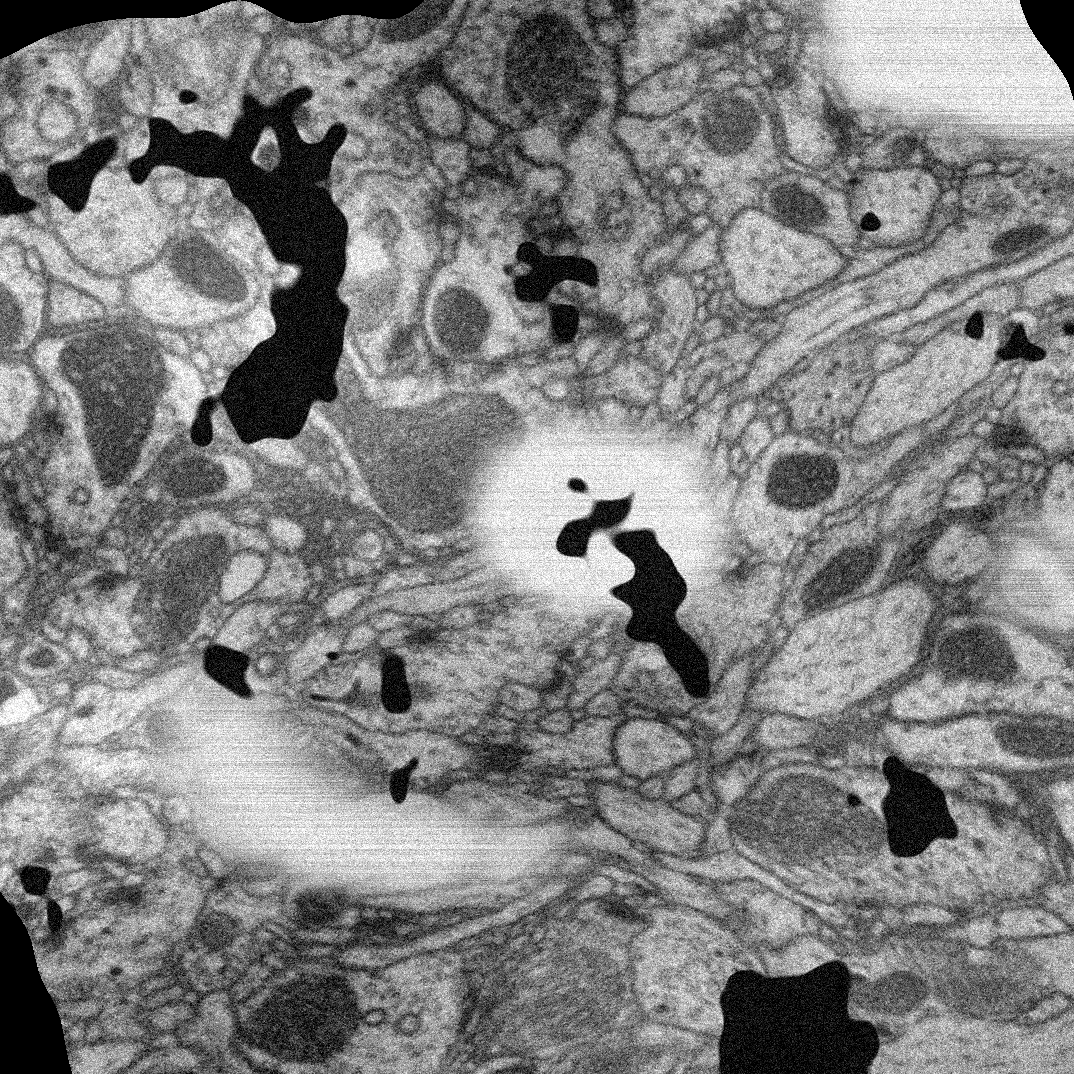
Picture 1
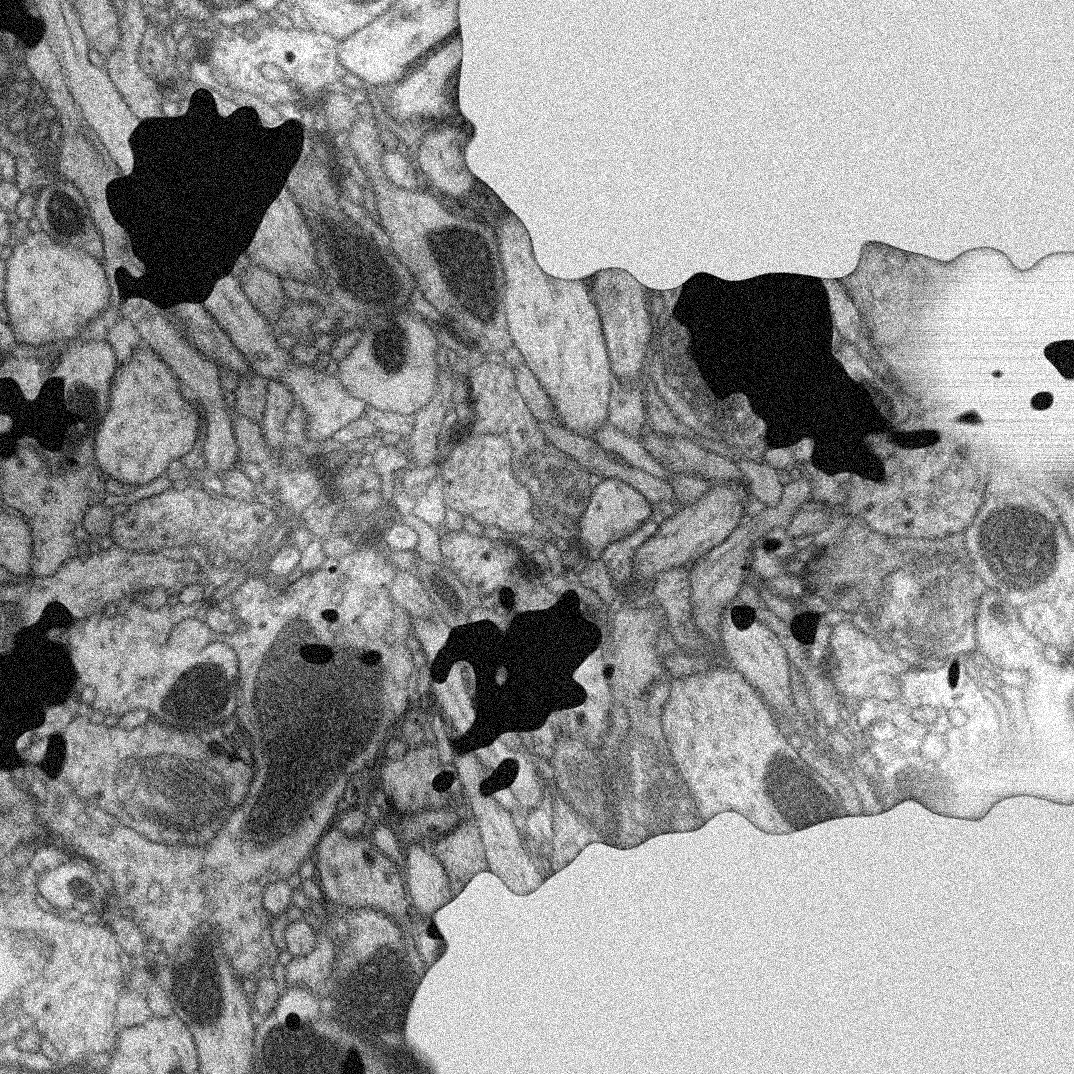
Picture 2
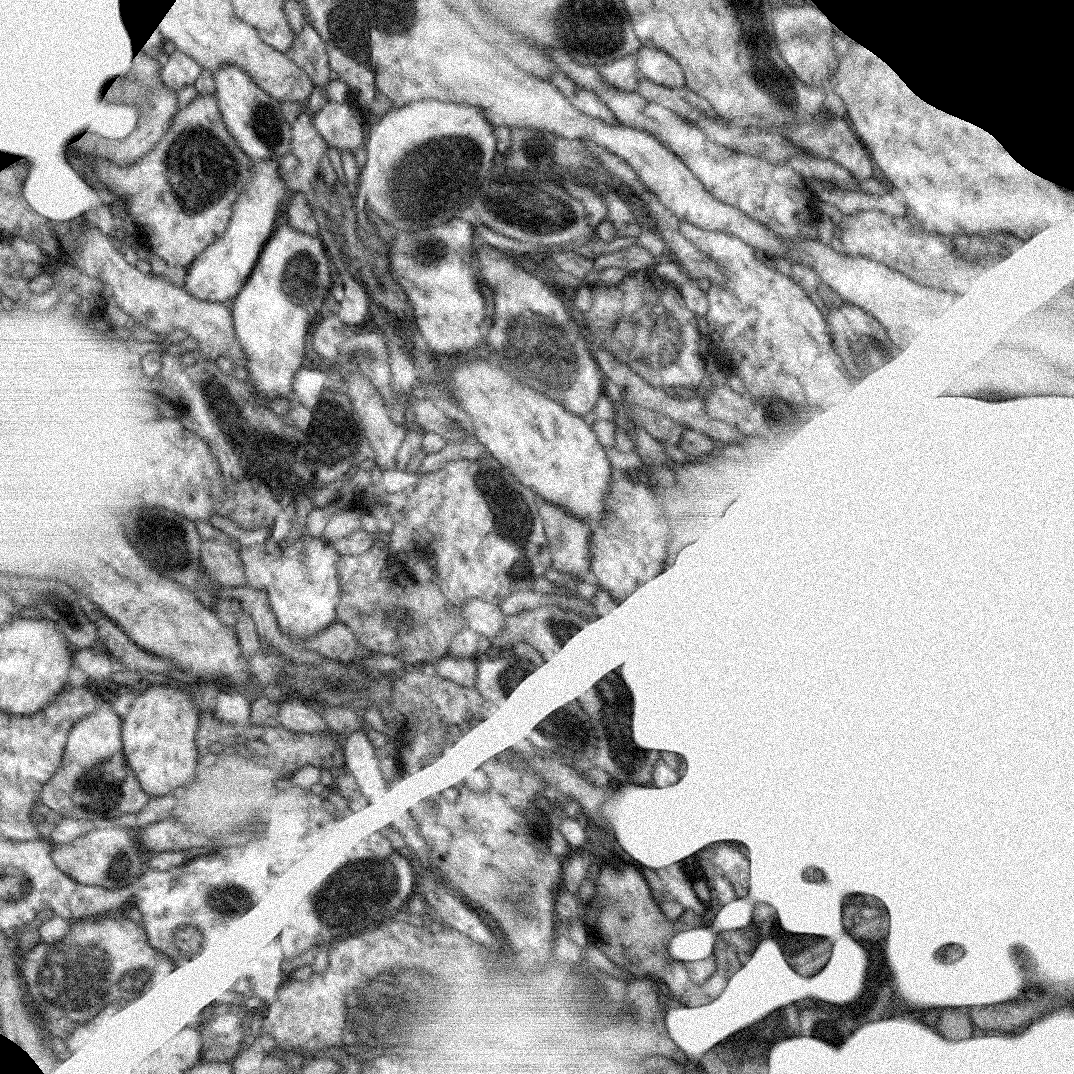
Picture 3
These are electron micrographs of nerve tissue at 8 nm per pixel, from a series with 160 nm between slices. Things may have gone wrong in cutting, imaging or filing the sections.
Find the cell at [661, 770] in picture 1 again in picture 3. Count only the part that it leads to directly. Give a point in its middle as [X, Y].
[624, 554]

